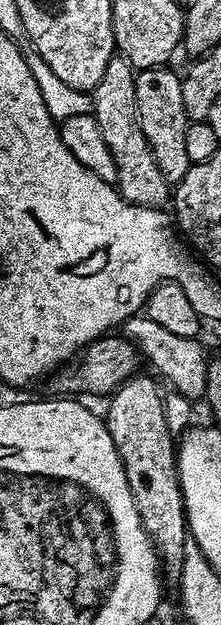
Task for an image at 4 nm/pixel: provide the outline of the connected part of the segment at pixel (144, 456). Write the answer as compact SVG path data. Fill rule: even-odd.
M142 377L127 378L109 395L110 407L104 413L104 421L122 461L124 476L132 492L132 504L136 504L144 532L154 545L161 573L167 583L178 584L181 580L188 527L186 505L178 479L176 438L165 420L163 391L158 391L158 386L152 379Z

